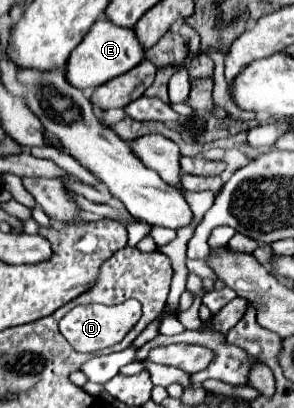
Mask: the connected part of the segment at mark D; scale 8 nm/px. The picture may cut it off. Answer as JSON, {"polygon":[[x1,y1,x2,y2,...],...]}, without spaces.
{"polygon":[[128,299,115,306,81,305,71,309,61,321,61,335,77,349,77,351,97,351,107,345,115,345,125,337,125,331,130,331,142,315,141,304,136,299]]}

